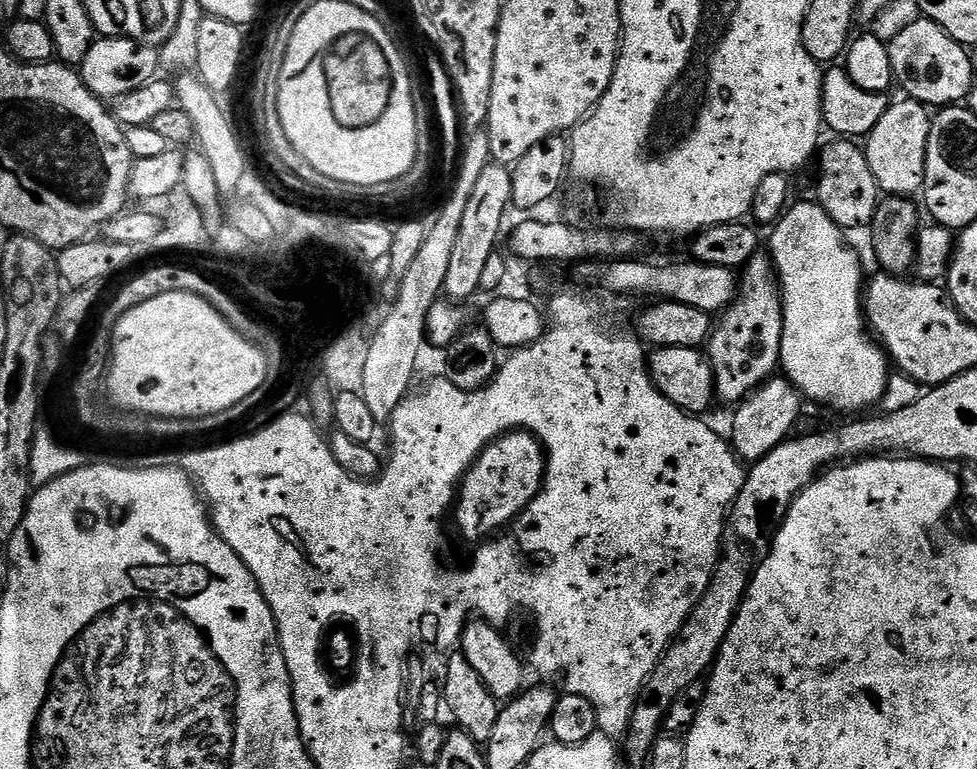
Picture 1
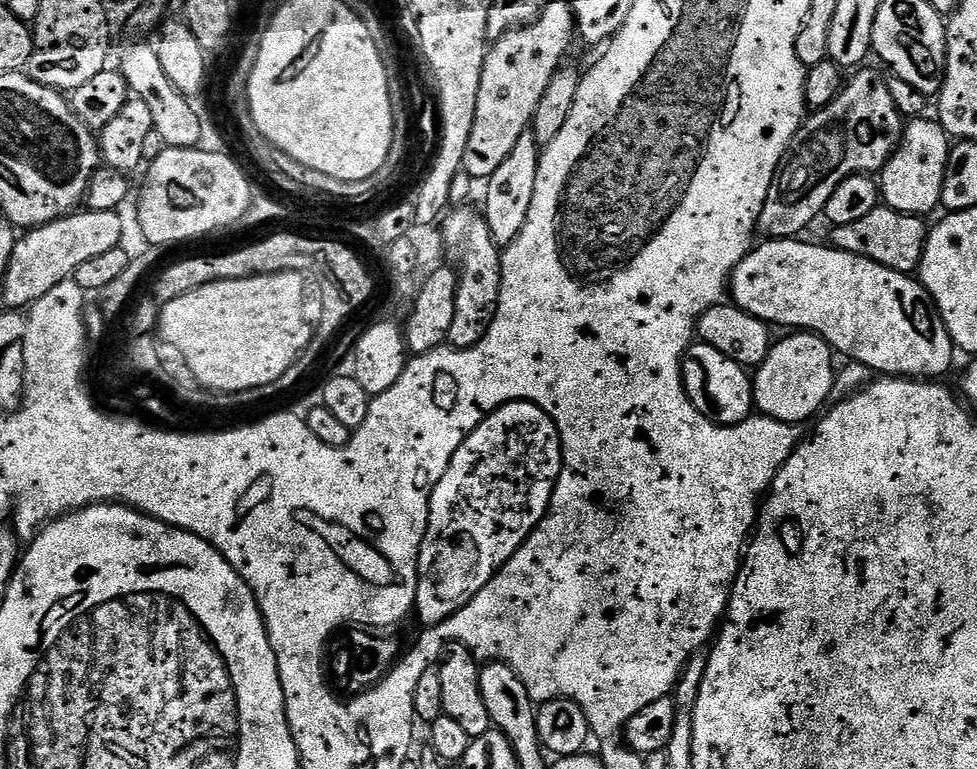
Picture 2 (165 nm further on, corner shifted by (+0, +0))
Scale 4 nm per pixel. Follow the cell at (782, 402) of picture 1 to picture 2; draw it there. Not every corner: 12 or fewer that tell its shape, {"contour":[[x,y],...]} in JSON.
{"contour":[[815,332],[777,339],[755,369],[761,417],[800,426],[838,368]]}

